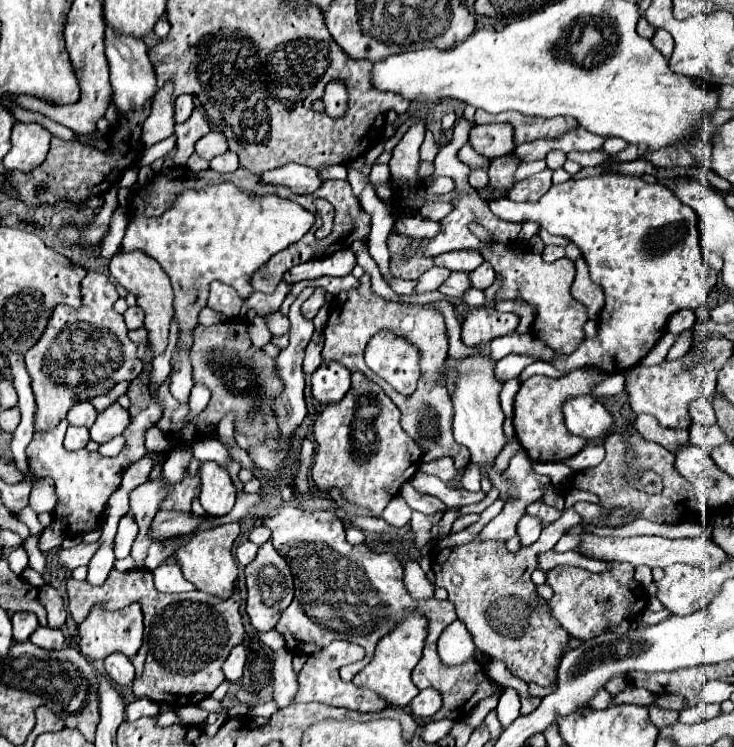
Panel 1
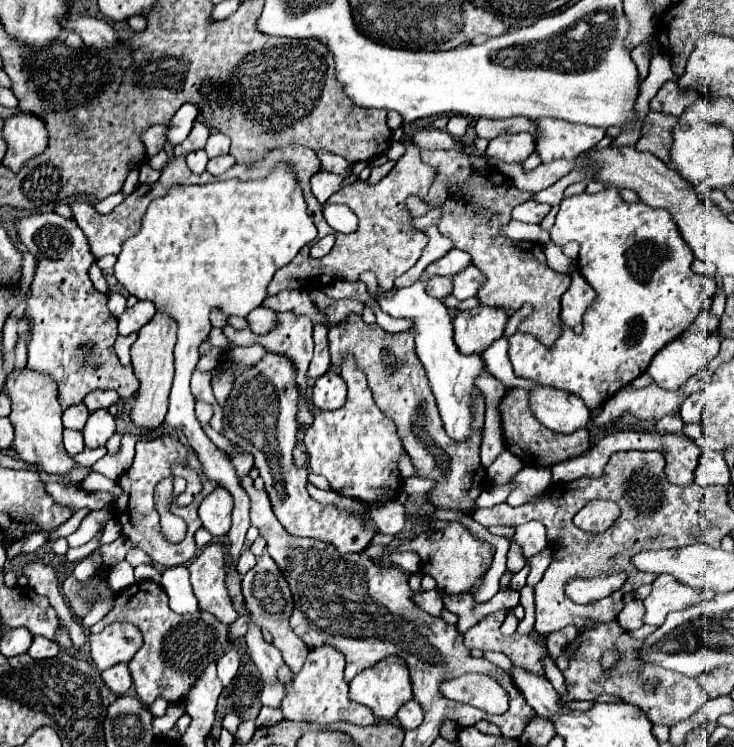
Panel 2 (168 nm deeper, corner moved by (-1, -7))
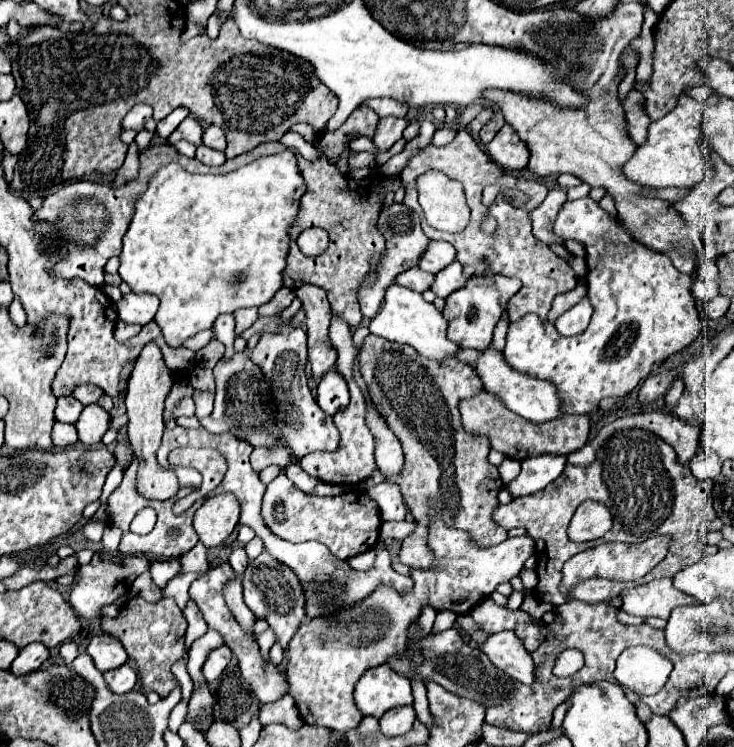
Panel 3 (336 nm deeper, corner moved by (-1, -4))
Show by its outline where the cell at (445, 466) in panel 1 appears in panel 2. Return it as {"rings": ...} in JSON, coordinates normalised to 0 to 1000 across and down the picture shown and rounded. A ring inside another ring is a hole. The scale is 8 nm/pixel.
{"rings":[[[552,640],[549,643],[549,656],[560,664],[560,661],[582,661],[590,651],[595,651],[595,645],[584,643],[584,640]]]}

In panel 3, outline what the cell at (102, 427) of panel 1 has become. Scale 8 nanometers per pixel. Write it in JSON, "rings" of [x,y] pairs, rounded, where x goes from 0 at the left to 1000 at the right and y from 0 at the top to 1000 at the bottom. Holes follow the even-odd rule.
{"rings":[[[132,539],[119,542],[110,550],[110,558],[102,572],[105,572],[110,593],[132,596],[149,572],[149,553],[143,548],[138,548]]]}

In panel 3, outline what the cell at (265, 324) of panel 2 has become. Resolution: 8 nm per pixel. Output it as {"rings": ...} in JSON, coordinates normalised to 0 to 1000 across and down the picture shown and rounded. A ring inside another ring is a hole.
{"rings":[[[347,411],[345,414],[328,414],[328,416],[320,416],[317,424],[320,424],[320,451],[323,451],[323,448],[328,448],[334,440],[339,440],[347,432],[350,414]]]}

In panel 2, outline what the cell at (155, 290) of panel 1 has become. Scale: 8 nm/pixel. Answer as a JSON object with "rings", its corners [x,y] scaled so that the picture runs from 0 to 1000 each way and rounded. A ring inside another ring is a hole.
{"rings":[[[217,415],[211,423],[195,436],[189,452],[178,463],[178,482],[184,503],[189,506],[189,527],[178,546],[181,568],[189,573],[214,573],[222,568],[230,541],[230,522],[236,514],[236,458],[241,455],[241,431],[230,426],[230,420],[219,420]]]}

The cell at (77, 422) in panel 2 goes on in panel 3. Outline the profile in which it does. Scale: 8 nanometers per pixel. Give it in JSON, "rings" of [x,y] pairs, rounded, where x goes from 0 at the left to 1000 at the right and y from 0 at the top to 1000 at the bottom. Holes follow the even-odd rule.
{"rings":[[[97,529],[80,531],[78,545],[75,545],[75,561],[83,566],[105,566],[110,550],[113,550],[113,542],[105,534],[99,534]]]}

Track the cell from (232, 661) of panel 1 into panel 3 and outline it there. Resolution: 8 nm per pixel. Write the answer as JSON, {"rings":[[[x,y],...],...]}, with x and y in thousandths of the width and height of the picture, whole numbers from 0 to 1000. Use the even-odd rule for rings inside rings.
{"rings":[[[307,863],[285,871],[285,877],[282,877],[279,888],[277,888],[277,906],[282,912],[296,909],[304,901],[304,896],[309,893],[315,880],[317,880],[317,874],[312,874],[312,866],[307,866]]]}

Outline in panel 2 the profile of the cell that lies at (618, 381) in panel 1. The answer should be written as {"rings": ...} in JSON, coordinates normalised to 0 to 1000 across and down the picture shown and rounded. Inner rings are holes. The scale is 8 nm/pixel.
{"rings":[[[685,450],[685,452],[677,455],[672,463],[666,463],[666,466],[658,471],[658,479],[661,479],[663,495],[666,495],[677,509],[683,509],[685,514],[693,514],[693,517],[699,517],[699,519],[715,519],[718,522],[734,517],[732,511],[704,506],[704,503],[699,501],[696,482],[693,482],[693,450]]]}

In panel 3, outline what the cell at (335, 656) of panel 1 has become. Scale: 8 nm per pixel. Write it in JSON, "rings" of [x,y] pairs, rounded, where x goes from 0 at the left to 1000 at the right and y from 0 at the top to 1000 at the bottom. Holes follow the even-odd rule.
{"rings":[[[598,692],[584,700],[582,732],[593,740],[595,756],[587,762],[560,762],[563,786],[557,791],[544,794],[535,791],[535,786],[519,783],[495,807],[465,815],[443,839],[440,826],[413,829],[391,866],[394,928],[402,936],[413,968],[454,979],[484,976],[495,963],[481,938],[484,914],[500,896],[522,890],[533,880],[549,880],[554,869],[554,842],[571,829],[579,810],[587,810],[593,818],[612,815],[623,823],[636,823],[642,813],[663,802],[677,783],[704,772],[715,751],[729,740],[729,727],[721,716],[693,719],[672,732],[653,732],[639,714],[606,705]]]}

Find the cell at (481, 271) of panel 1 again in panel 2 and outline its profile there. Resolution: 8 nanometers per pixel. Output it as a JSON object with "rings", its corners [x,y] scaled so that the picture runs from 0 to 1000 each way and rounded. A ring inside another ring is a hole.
{"rings":[[[639,356],[636,361],[620,367],[617,369],[617,396],[625,402],[636,402],[636,399],[647,396],[655,388],[655,383],[661,380],[658,372],[661,369],[647,356]]]}

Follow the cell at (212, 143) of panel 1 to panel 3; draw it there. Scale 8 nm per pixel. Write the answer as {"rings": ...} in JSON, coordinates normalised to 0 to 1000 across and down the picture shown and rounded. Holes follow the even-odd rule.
{"rings":[[[285,167],[277,178],[277,194],[287,197],[287,199],[296,199],[296,202],[307,202],[307,178],[301,175],[301,170],[296,167]]]}

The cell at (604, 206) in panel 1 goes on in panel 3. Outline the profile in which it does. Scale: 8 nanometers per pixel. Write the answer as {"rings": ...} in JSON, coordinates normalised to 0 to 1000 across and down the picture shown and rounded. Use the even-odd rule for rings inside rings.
{"rings":[[[797,264],[770,272],[756,296],[756,309],[767,320],[792,323],[800,333],[800,395],[811,414],[805,432],[792,448],[767,451],[759,446],[753,432],[737,430],[732,422],[721,419],[704,432],[693,432],[685,475],[699,494],[751,510],[759,518],[767,553],[802,556],[816,545],[822,531],[849,531],[860,526],[890,497],[892,486],[906,483],[947,456],[955,446],[955,430],[941,395],[941,371],[925,365],[909,341],[884,336],[879,328],[868,325],[841,293],[816,277],[813,269]]]}

